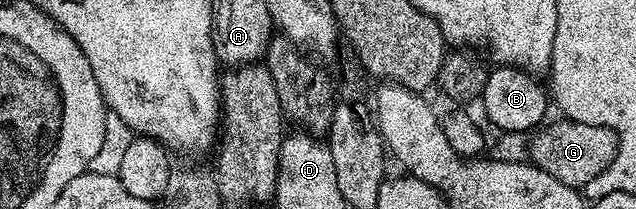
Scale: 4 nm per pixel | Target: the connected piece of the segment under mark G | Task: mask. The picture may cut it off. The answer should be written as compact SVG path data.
M561 122L554 123L551 127L543 126L533 136L535 139L530 143L529 158L534 166L552 173L552 177L564 181L564 185L582 189L592 177L599 176L604 169L615 162L618 154L618 135L610 128Z

